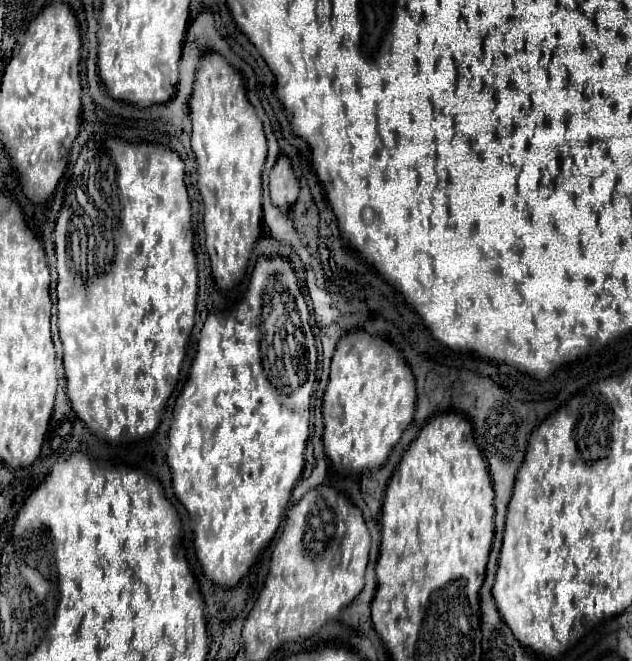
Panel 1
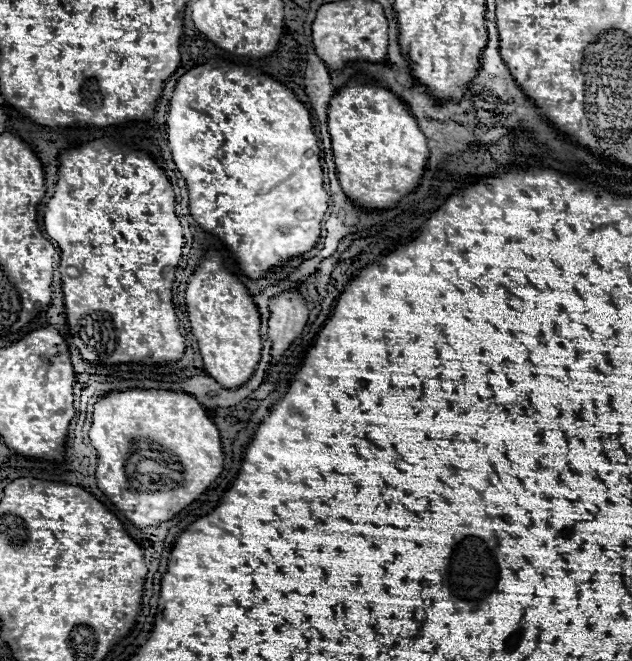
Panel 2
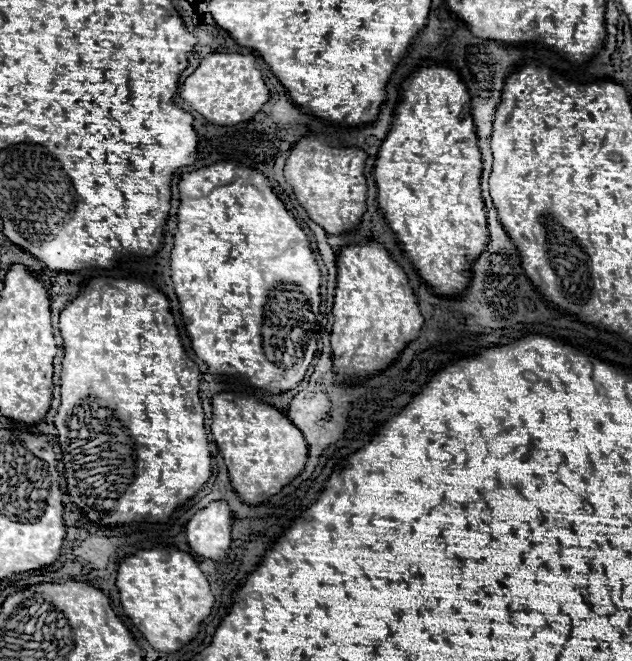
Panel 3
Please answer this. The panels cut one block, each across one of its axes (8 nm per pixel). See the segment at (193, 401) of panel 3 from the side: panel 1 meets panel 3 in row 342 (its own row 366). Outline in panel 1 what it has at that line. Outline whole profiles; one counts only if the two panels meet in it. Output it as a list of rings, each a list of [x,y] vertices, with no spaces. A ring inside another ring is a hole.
[[[94,138],[82,148],[78,162],[74,164],[74,174],[66,186],[66,200],[58,214],[54,228],[56,244],[56,270],[58,270],[58,328],[64,346],[64,370],[66,370],[66,394],[72,410],[78,418],[96,434],[110,444],[134,442],[150,436],[162,418],[166,402],[176,386],[182,360],[186,356],[186,344],[190,330],[194,328],[196,312],[196,292],[198,292],[198,270],[194,256],[194,232],[188,190],[184,184],[184,162],[182,158],[160,144],[134,144],[116,138]]]

